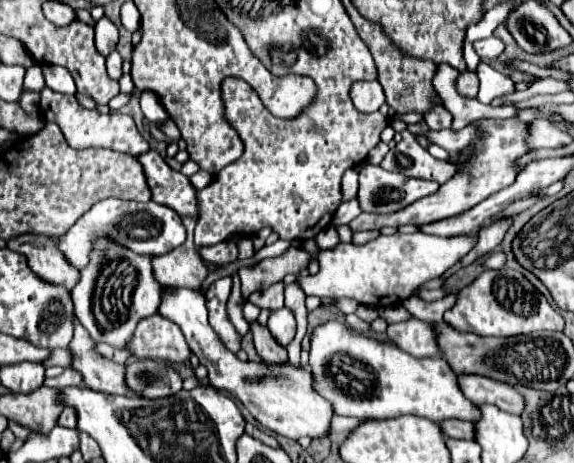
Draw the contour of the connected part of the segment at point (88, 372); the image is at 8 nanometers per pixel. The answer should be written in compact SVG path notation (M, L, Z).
M74 318L74 340L70 342L68 350L72 354L70 368L82 374L82 380L88 388L106 394L132 396L132 390L126 390L124 384L124 366L98 354L96 342L90 338L88 330L84 330L84 326L76 318Z

